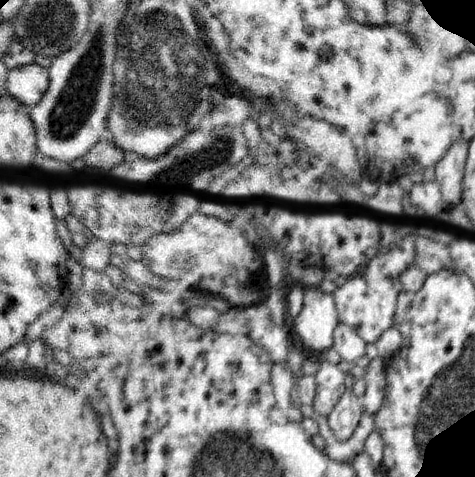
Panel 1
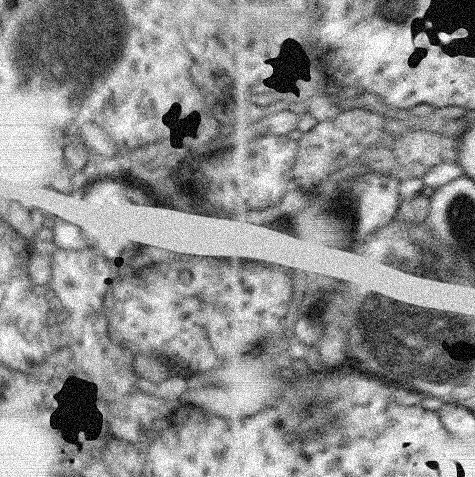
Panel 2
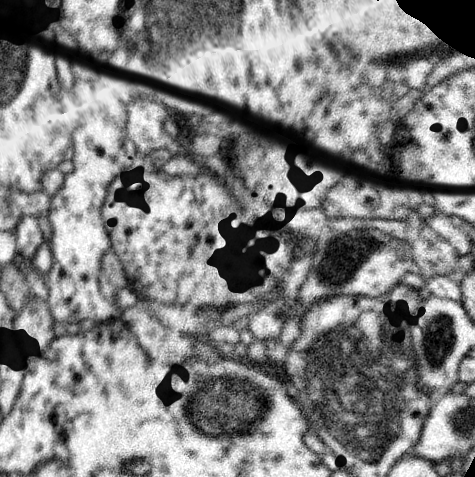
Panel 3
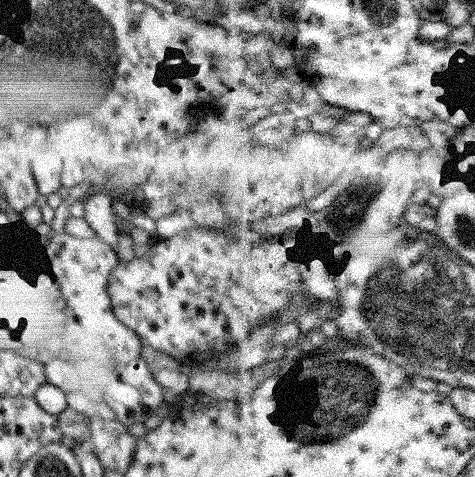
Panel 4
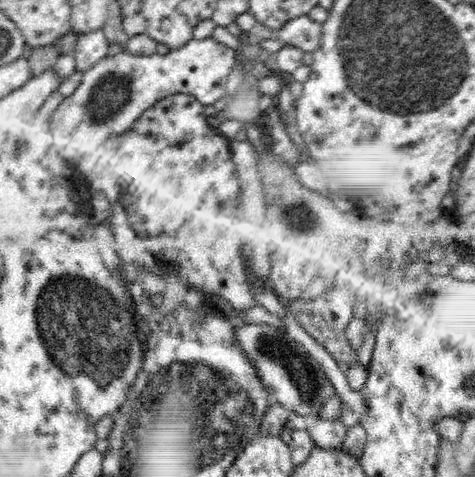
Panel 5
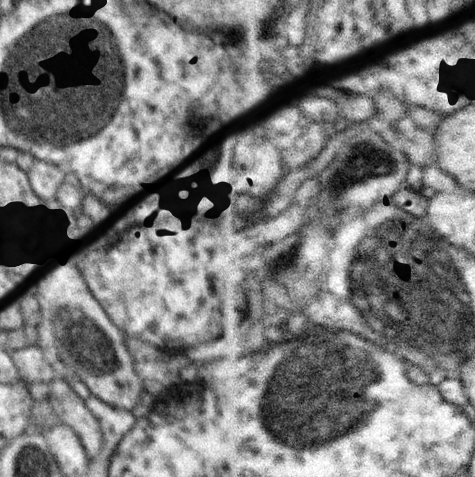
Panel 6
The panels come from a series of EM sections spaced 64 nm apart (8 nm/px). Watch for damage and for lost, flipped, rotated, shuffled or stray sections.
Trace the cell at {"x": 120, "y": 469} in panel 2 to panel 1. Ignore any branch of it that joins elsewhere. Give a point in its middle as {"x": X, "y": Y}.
{"x": 450, "y": 171}

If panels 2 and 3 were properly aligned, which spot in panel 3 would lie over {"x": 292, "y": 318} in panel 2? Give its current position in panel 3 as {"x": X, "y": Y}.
{"x": 260, "y": 307}

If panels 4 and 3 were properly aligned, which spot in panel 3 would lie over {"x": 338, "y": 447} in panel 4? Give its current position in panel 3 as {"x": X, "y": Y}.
{"x": 211, "y": 454}

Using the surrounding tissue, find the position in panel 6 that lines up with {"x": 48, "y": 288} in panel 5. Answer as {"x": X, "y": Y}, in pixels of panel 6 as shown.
{"x": 277, "y": 431}

